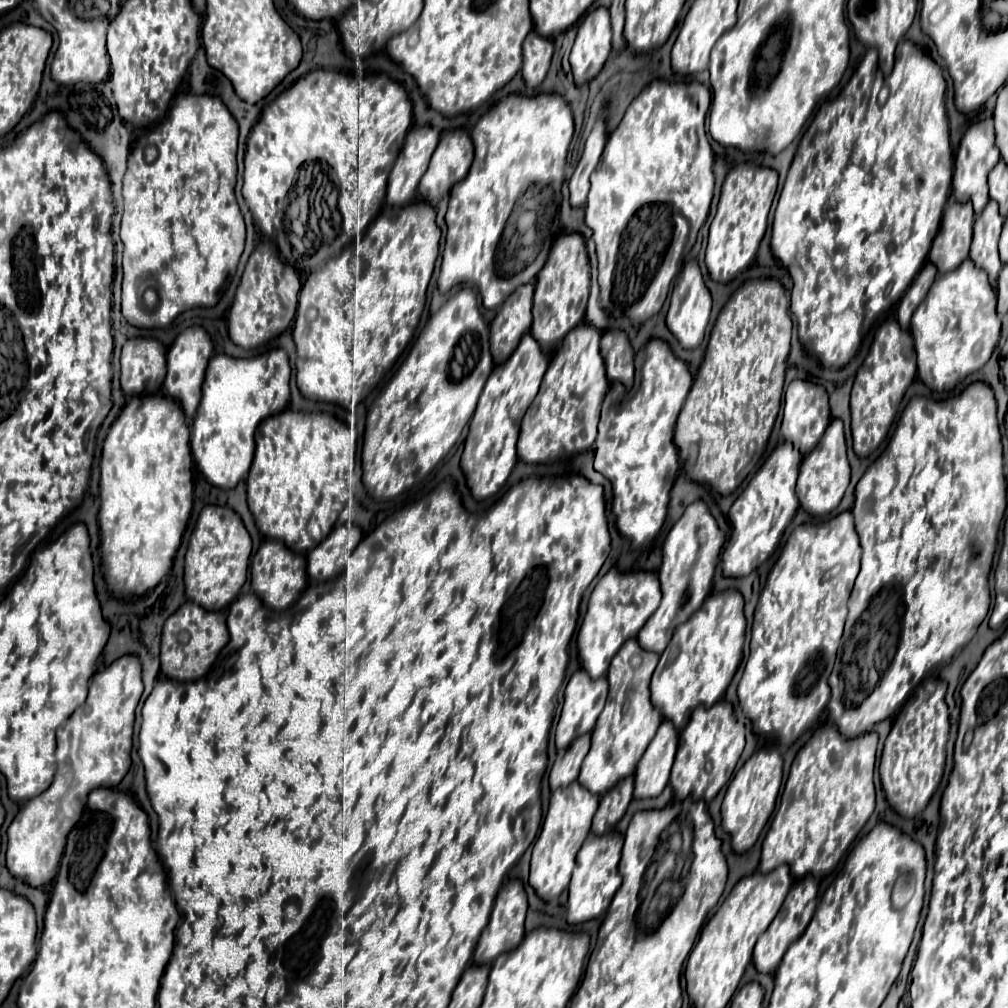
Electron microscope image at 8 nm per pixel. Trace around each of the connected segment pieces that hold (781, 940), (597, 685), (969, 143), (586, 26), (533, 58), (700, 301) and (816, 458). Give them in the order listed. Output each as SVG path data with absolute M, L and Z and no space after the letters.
M809 875L809 879L799 879L791 887L781 911L777 913L777 917L773 919L769 929L759 937L759 941L755 945L755 951L753 951L753 963L755 963L759 973L775 973L775 969L779 967L779 963L781 963L785 951L789 949L789 945L795 943L805 933L805 929L807 929L807 925L809 925L809 921L815 913L815 905L817 905L817 883Z
M579 669L565 687L565 703L557 723L557 747L569 747L577 737L591 733L607 701L607 679L589 679Z
M983 119L967 129L961 139L957 157L955 157L955 175L953 175L953 197L957 203L971 203L975 215L979 215L985 205L989 203L989 189L987 189L987 175L999 163L1001 153L995 145L995 129L991 119Z
M605 7L589 13L577 29L577 39L571 49L571 69L575 85L581 87L599 75L611 53L611 21Z
M531 31L523 47L523 69L521 75L529 87L539 87L549 71L553 57L553 41Z
M691 259L683 265L679 277L675 279L673 293L671 293L671 305L667 313L667 327L675 335L675 339L681 343L683 349L697 349L705 337L709 315L711 315L711 293L703 283L697 261Z
M833 419L829 423L829 431L825 431L825 439L821 439L821 443L817 445L817 451L811 451L801 463L797 481L797 497L801 501L801 509L805 509L809 515L829 515L841 503L849 481L851 481L851 469L847 461L843 421Z

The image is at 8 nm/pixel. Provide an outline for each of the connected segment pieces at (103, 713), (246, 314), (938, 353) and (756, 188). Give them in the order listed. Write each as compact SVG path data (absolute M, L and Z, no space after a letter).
M125 655L111 663L105 671L95 673L91 683L89 683L89 695L87 701L69 717L65 725L57 729L57 773L47 791L41 795L29 799L21 811L15 815L15 819L9 829L9 847L7 847L6 866L9 873L23 881L29 887L41 889L53 883L57 871L59 871L59 861L65 851L67 835L69 831L79 823L85 807L87 807L87 795L97 789L97 787L117 787L121 779L127 775L131 767L131 735L133 735L133 721L135 721L135 707L139 703L139 697L143 693L143 683L141 683L141 663L135 655Z
M269 241L259 245L247 261L245 273L235 293L235 301L229 309L231 341L241 349L249 351L279 337L293 323L299 291L301 291L301 281L295 269L277 257L275 247Z
M971 259L951 273L937 275L937 283L929 289L925 303L921 303L921 307L913 313L911 323L919 379L931 391L955 389L955 385L989 361L1001 333L1001 321L995 313L995 305L997 295L993 287L989 287L987 273L975 267Z
M741 163L733 167L723 183L717 215L709 229L709 243L705 263L709 275L717 283L729 283L737 273L745 271L759 249L759 243L767 231L767 217L777 191L777 171L763 169L753 163Z

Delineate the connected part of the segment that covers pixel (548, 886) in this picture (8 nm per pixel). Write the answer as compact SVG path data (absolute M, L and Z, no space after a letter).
M571 783L569 787L553 791L551 801L549 801L549 811L547 811L543 827L541 827L541 835L537 837L537 841L533 845L531 875L529 875L529 885L535 889L535 893L543 901L551 901L567 889L573 867L575 867L577 851L581 849L583 841L587 839L591 819L597 811L597 805L599 805L599 795L593 795L579 783Z

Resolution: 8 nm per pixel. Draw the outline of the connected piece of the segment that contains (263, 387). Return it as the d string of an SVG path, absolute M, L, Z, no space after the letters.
M273 349L263 357L231 359L215 355L209 361L203 399L191 427L191 451L197 469L219 489L233 489L247 477L255 451L255 431L259 423L287 409L291 367L283 349Z

